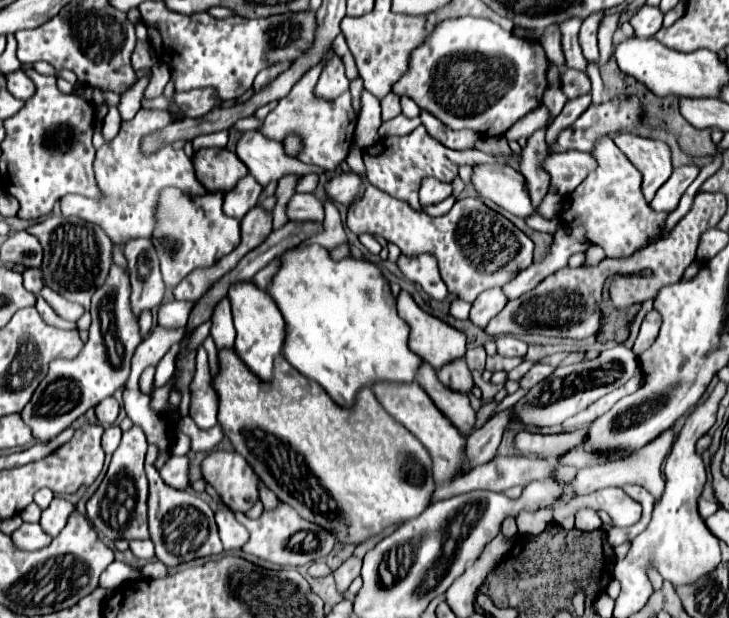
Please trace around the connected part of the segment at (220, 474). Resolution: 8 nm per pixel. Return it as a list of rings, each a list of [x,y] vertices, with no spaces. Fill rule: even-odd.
[[[216,451],[204,459],[202,471],[230,509],[240,513],[252,509],[258,499],[258,477],[244,457],[238,453]]]

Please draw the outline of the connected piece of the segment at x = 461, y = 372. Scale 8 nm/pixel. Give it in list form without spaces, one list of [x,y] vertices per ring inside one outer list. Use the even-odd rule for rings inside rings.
[[[462,359],[438,369],[436,375],[442,381],[442,385],[446,385],[446,387],[450,387],[454,391],[460,391],[460,393],[470,393],[472,387],[474,387],[472,373],[466,367],[466,361],[462,361]]]

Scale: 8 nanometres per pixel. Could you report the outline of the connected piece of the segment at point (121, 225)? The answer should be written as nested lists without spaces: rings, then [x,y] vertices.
[[[140,109],[132,121],[122,121],[120,133],[104,147],[96,151],[94,171],[100,189],[106,193],[102,201],[94,201],[82,195],[66,195],[60,199],[62,215],[76,215],[90,223],[100,225],[114,243],[126,243],[134,237],[150,237],[156,225],[156,207],[158,193],[166,187],[176,187],[190,197],[206,195],[206,189],[196,179],[194,165],[183,149],[174,149],[172,145],[160,147],[156,153],[142,153],[142,139],[166,125],[174,123],[172,113],[158,109]]]

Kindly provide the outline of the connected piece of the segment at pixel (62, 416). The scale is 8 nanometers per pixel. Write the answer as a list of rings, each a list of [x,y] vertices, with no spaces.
[[[110,267],[106,283],[98,287],[92,297],[90,313],[90,337],[84,343],[82,353],[70,361],[52,361],[46,377],[34,391],[30,403],[20,413],[24,425],[30,427],[32,437],[40,443],[54,439],[90,407],[96,407],[102,399],[110,397],[118,387],[126,383],[126,377],[130,375],[130,357],[142,343],[142,335],[138,317],[130,313],[130,279],[122,267]]]

